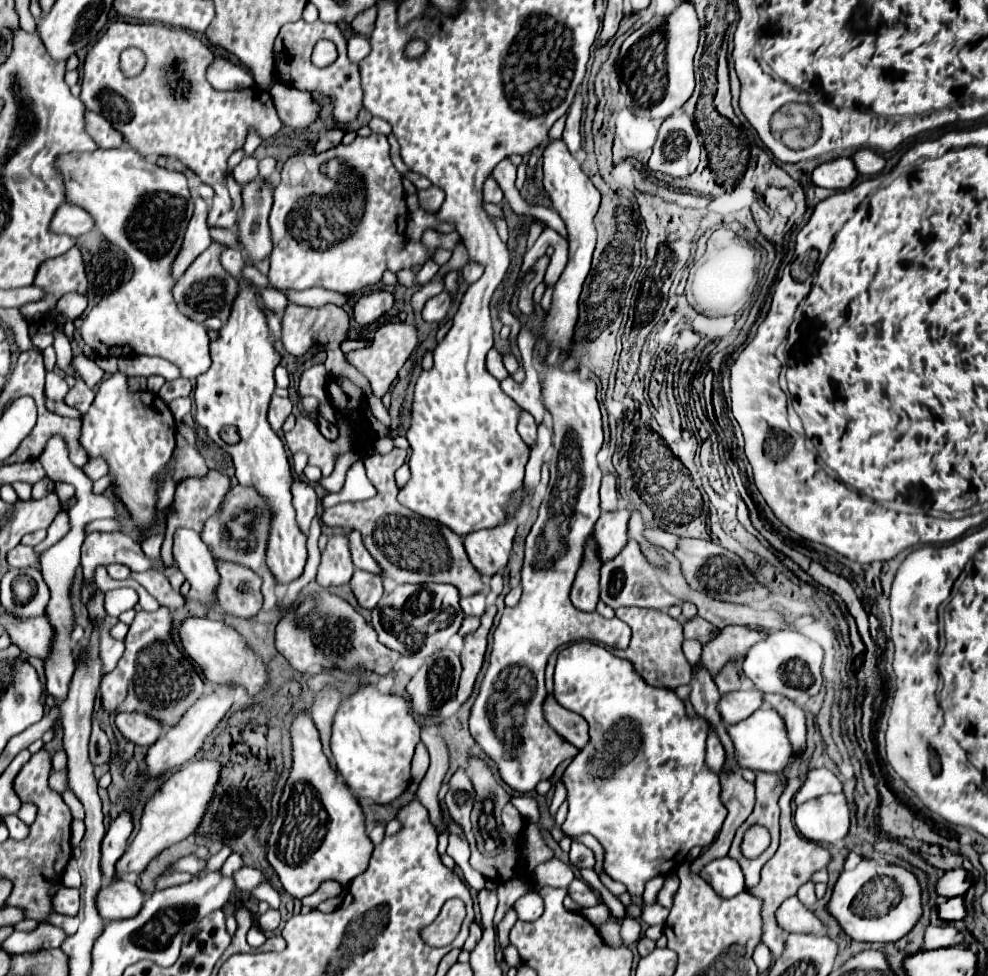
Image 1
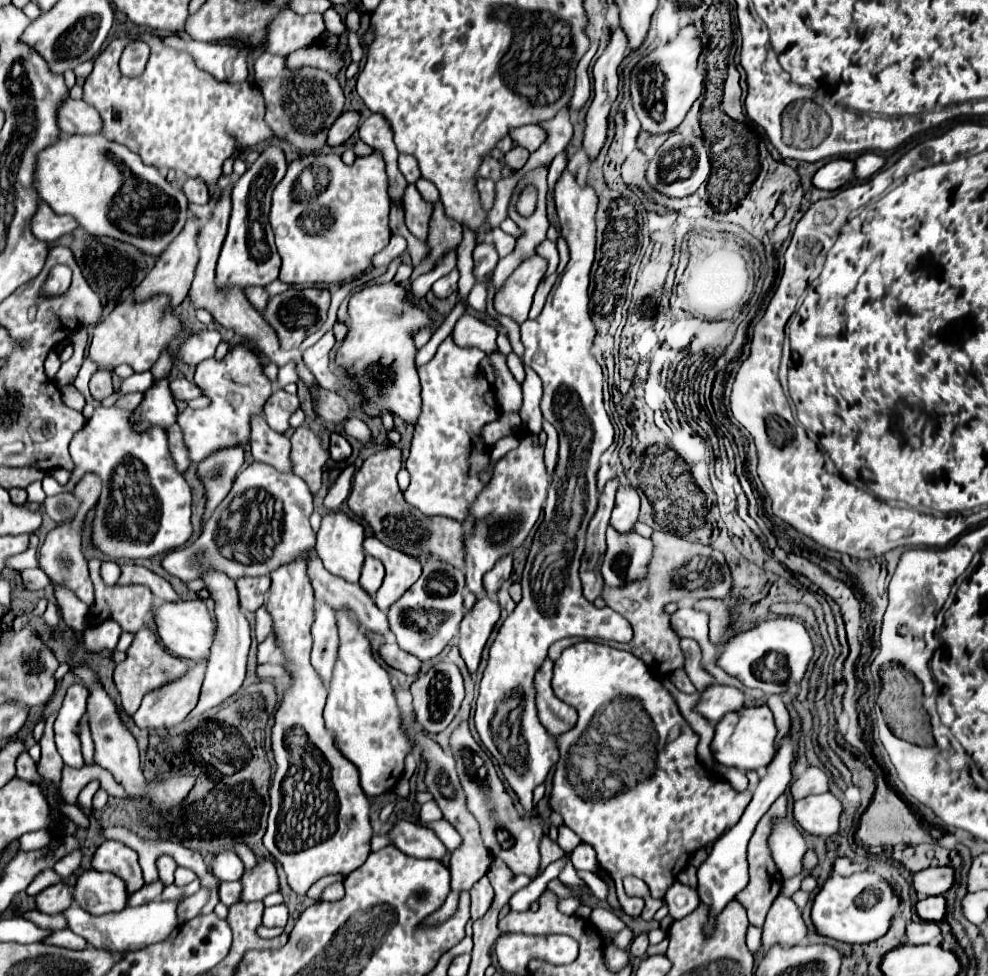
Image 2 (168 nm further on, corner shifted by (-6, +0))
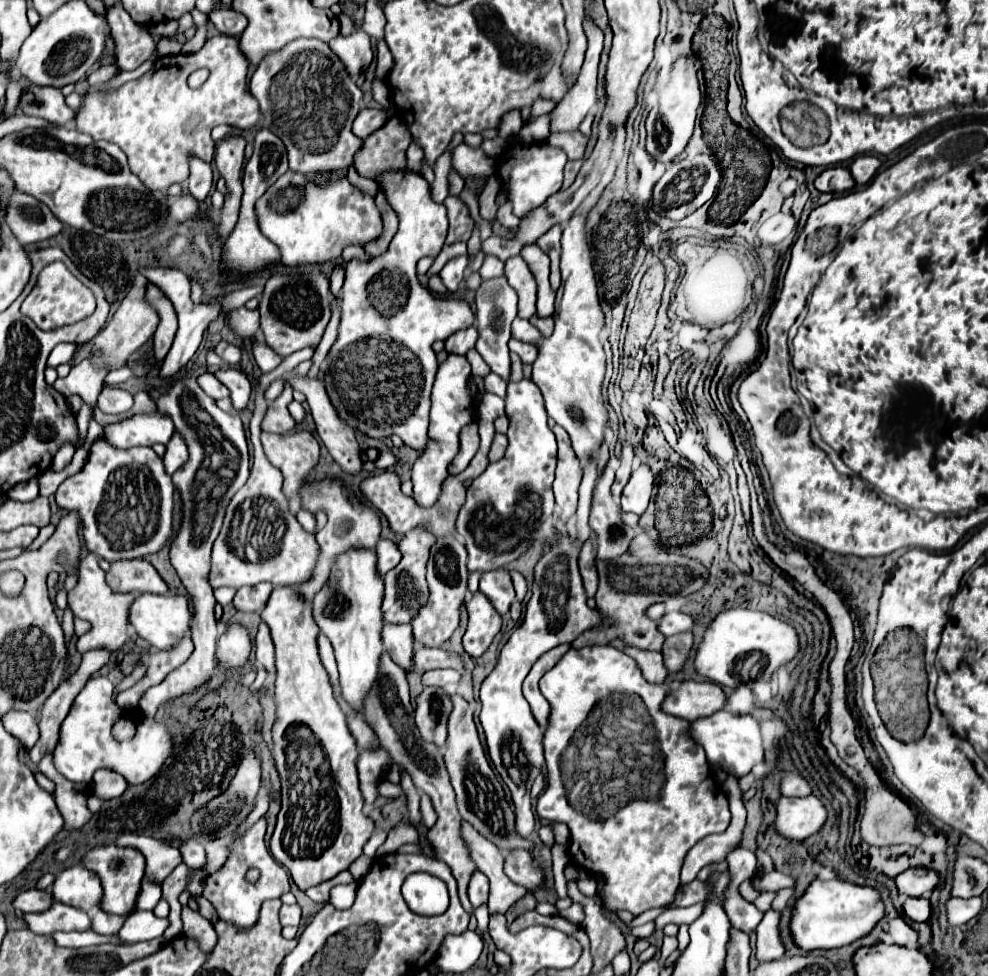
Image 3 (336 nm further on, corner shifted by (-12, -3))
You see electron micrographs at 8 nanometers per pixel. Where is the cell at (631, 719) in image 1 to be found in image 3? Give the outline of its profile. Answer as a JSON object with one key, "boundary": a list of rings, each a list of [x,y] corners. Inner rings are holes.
{"boundary":[[[587,646],[581,650],[569,650],[565,656],[557,662],[555,668],[551,668],[543,678],[541,678],[541,692],[551,704],[551,718],[549,718],[549,728],[545,732],[545,760],[547,760],[547,788],[537,800],[537,814],[543,820],[551,822],[563,822],[569,826],[571,832],[571,846],[569,846],[569,856],[571,860],[577,862],[577,866],[605,876],[605,888],[603,888],[603,904],[609,910],[629,910],[633,916],[643,914],[645,910],[651,908],[661,908],[669,904],[679,888],[679,872],[683,866],[685,854],[705,836],[715,834],[715,832],[725,832],[729,822],[731,822],[731,812],[729,812],[729,802],[719,784],[715,782],[715,776],[709,768],[705,750],[693,740],[691,736],[691,722],[671,716],[661,710],[663,700],[667,698],[667,692],[661,686],[651,686],[643,674],[637,662],[627,656],[623,650],[617,650],[613,646]]]}

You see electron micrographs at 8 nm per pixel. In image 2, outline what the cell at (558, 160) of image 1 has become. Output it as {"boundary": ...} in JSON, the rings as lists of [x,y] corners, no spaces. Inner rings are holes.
{"boundary":[[[565,171],[555,185],[555,205],[561,237],[569,247],[569,263],[549,293],[543,313],[521,325],[521,343],[525,345],[521,361],[543,381],[541,413],[559,433],[559,463],[543,507],[543,521],[523,569],[523,599],[499,627],[491,645],[473,717],[483,745],[497,759],[527,813],[533,809],[533,789],[545,781],[559,759],[557,743],[543,729],[535,711],[533,675],[547,657],[547,649],[555,641],[573,636],[619,643],[633,637],[625,617],[609,607],[597,609],[581,593],[579,561],[587,525],[597,509],[595,475],[601,453],[613,443],[613,425],[603,407],[603,375],[591,355],[595,323],[589,315],[589,273],[595,257],[597,195],[589,185],[579,187],[575,175]]]}

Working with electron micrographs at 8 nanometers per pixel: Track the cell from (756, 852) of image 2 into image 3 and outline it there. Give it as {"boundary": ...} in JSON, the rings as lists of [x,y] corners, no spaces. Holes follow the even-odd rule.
{"boundary":[[[749,878],[749,880],[745,880],[745,882],[739,886],[739,894],[741,894],[747,902],[753,902],[755,898],[761,896],[761,890],[755,886],[755,880]]]}

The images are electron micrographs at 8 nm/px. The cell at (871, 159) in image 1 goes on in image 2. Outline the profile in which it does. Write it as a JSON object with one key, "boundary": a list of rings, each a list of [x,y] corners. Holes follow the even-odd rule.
{"boundary":[[[861,153],[855,159],[855,177],[859,181],[865,181],[865,179],[873,177],[883,167],[883,163],[885,163],[885,159],[877,153]]]}

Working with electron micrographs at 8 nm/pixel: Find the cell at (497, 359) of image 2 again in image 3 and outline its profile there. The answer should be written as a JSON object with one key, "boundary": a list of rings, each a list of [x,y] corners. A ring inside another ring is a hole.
{"boundary":[[[493,278],[483,280],[481,288],[477,290],[477,352],[483,356],[483,360],[489,364],[489,368],[501,376],[505,382],[511,380],[511,362],[509,362],[509,348],[507,342],[511,338],[511,322],[517,316],[517,294],[507,284],[505,278]]]}

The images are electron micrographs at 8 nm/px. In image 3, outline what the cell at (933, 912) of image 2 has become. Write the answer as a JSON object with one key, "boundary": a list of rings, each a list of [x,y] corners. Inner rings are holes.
{"boundary":[[[907,898],[903,904],[903,912],[913,922],[927,922],[931,918],[931,902],[925,898]]]}

